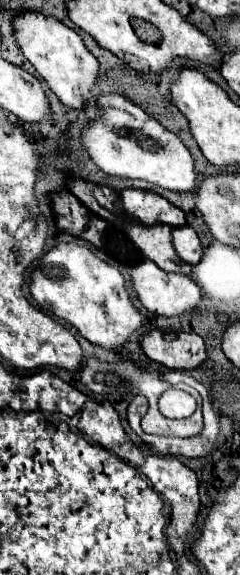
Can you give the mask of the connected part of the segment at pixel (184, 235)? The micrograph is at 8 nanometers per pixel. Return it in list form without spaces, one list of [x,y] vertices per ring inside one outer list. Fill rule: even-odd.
[[[189,225],[175,227],[175,229],[171,231],[171,237],[173,237],[173,247],[175,247],[177,255],[179,255],[185,263],[195,265],[195,263],[201,259],[201,255],[203,255],[201,241],[199,241],[197,233],[195,233]]]

